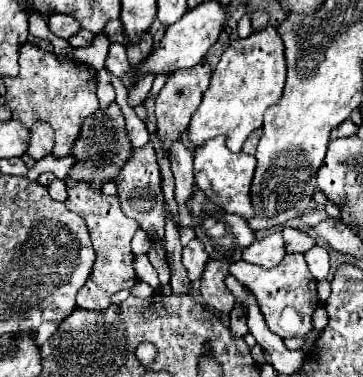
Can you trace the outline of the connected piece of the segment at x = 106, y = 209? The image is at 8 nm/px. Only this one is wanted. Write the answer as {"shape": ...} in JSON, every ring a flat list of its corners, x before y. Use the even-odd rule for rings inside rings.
{"shape":[[67,179,67,201,65,207,77,215,81,215,87,223,89,237,93,241,93,249,97,253,93,271,87,283,81,287,77,295,77,307,89,311,105,311,111,305,111,297,121,289,131,289,137,283,135,269,133,269,133,253,131,253,131,239,139,229,139,223,123,215,119,207,119,199,113,195,103,195,101,191,93,189,85,181]]}

